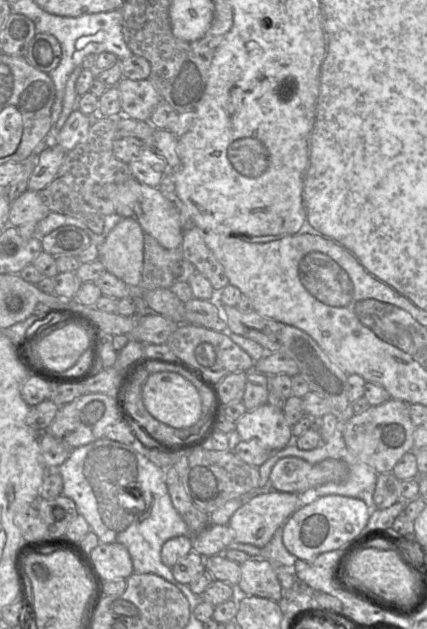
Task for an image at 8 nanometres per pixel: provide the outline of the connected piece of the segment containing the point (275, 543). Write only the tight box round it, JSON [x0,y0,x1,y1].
[226,527,297,568]

